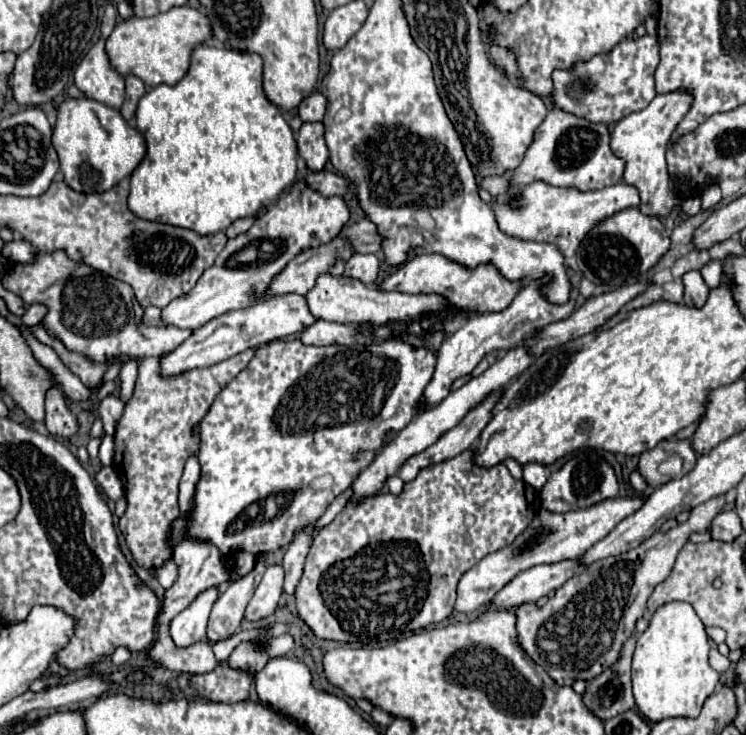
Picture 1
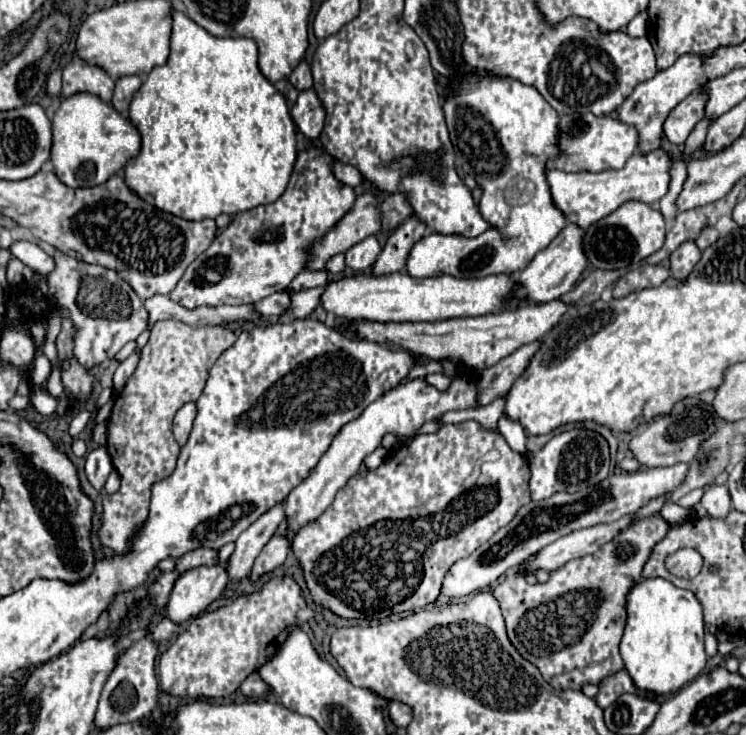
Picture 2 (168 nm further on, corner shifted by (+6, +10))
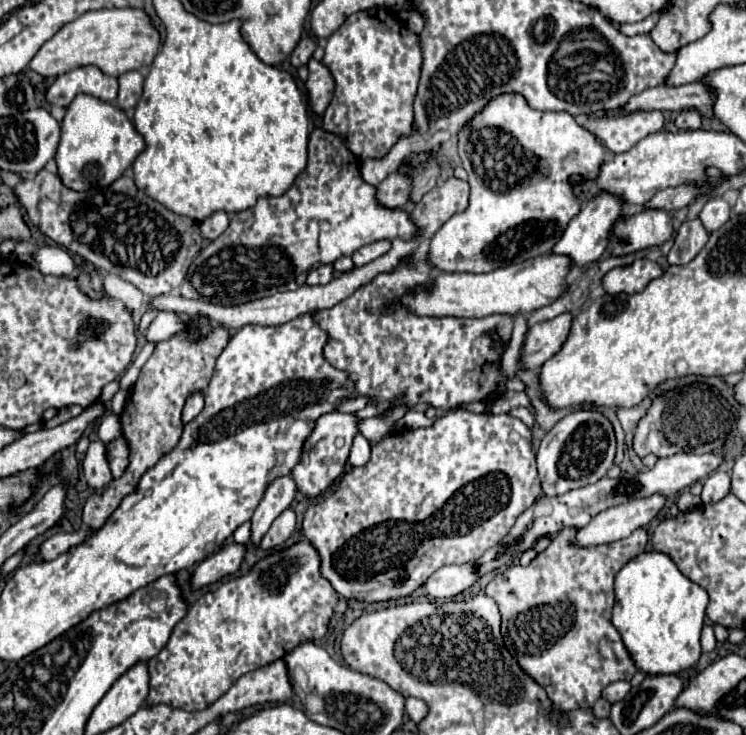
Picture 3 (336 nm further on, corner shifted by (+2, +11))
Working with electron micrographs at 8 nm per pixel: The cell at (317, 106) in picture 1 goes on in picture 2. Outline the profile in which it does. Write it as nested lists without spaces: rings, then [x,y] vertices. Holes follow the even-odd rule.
[[[303,61],[297,69],[293,69],[293,73],[291,73],[289,81],[291,81],[291,85],[293,85],[293,87],[297,87],[299,91],[307,91],[307,89],[311,89],[311,87],[313,87],[311,67]]]

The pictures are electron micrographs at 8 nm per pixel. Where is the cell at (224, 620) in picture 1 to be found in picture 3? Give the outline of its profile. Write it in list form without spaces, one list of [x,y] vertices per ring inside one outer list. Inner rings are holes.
[[[291,474],[287,476],[281,476],[281,478],[275,478],[267,484],[265,488],[265,494],[251,518],[251,530],[253,530],[253,536],[251,540],[255,544],[261,542],[261,538],[265,536],[265,532],[269,530],[269,526],[273,524],[273,520],[285,510],[289,508],[291,500],[295,498],[295,492],[297,492],[297,486],[295,486],[295,480]]]

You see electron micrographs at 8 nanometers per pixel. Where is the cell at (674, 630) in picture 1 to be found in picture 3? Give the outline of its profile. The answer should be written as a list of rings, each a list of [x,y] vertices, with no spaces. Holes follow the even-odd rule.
[[[645,550],[615,574],[613,626],[639,670],[645,674],[679,674],[695,666],[701,656],[699,636],[707,602],[707,592],[683,576],[671,556]]]

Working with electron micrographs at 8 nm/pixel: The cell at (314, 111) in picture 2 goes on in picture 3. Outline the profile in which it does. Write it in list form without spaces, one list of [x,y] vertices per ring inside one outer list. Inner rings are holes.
[[[309,60],[309,78],[305,82],[307,86],[307,94],[309,94],[309,102],[311,102],[311,110],[315,114],[323,114],[327,104],[333,98],[333,88],[335,88],[335,80],[329,72],[329,68],[323,62],[317,60]]]

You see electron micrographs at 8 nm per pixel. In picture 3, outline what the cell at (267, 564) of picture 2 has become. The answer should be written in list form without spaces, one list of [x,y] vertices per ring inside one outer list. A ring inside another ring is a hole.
[[[287,508],[275,518],[269,532],[263,536],[261,548],[269,550],[269,548],[273,548],[277,544],[283,544],[293,534],[293,530],[295,530],[295,512],[291,508]]]

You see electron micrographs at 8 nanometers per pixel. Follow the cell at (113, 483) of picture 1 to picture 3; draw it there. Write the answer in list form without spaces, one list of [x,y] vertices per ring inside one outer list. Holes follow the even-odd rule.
[[[91,442],[87,456],[83,460],[83,472],[85,472],[85,480],[91,488],[101,490],[105,488],[113,476],[107,464],[107,456],[105,456],[105,444],[103,442]]]

